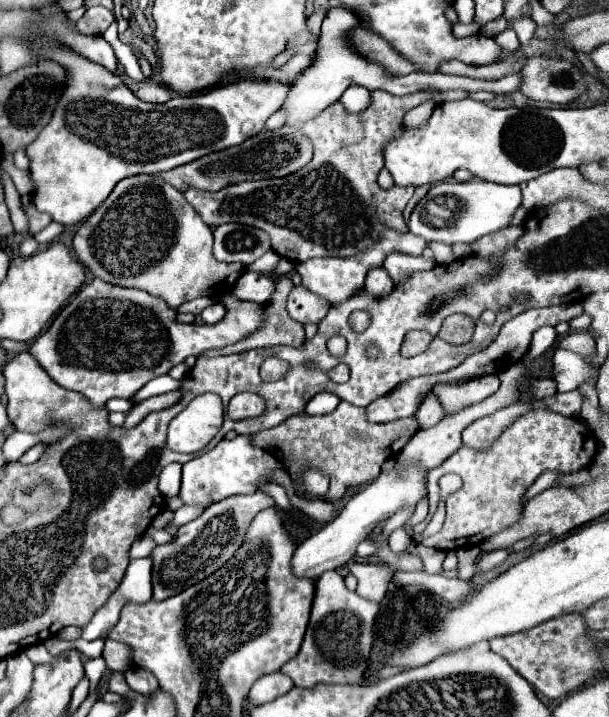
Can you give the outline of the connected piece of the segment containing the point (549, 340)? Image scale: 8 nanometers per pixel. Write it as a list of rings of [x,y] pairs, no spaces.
[[[542,326],[542,328],[534,334],[532,344],[530,344],[530,348],[523,357],[523,360],[533,360],[534,358],[542,356],[546,350],[550,350],[550,348],[554,346],[556,336],[558,336],[558,334],[556,334],[556,328],[554,328],[554,326]]]

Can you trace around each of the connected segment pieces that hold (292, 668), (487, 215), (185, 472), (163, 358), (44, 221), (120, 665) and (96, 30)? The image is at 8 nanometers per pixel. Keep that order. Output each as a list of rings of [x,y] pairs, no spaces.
[[[324,572],[316,580],[312,614],[302,648],[296,658],[282,666],[282,672],[294,680],[298,688],[312,688],[318,682],[326,684],[358,684],[368,668],[372,648],[372,626],[378,614],[378,604],[364,600],[344,586],[344,578],[336,572]]]
[[[440,182],[434,184],[428,194],[416,204],[408,220],[408,230],[426,240],[438,240],[446,244],[474,242],[484,234],[496,232],[508,226],[512,214],[522,204],[520,186],[502,186],[492,182]]]
[[[236,436],[234,440],[224,438],[210,452],[202,454],[202,456],[196,456],[194,460],[190,460],[190,462],[186,462],[182,466],[182,488],[178,492],[178,498],[182,502],[184,502],[184,498],[190,500],[190,502],[184,502],[184,504],[204,500],[198,506],[208,508],[210,504],[220,502],[220,500],[224,500],[228,496],[256,492],[256,488],[258,488],[258,484],[262,480],[276,482],[272,474],[280,466],[282,464],[280,464],[280,460],[276,456],[272,456],[270,452],[266,452],[262,448],[252,446],[248,436]]]
[[[100,278],[82,286],[80,292],[70,300],[66,308],[52,320],[50,328],[38,336],[30,348],[30,354],[40,362],[40,366],[60,384],[62,388],[86,394],[94,406],[104,406],[110,398],[132,398],[146,382],[156,376],[168,374],[168,370],[188,356],[200,356],[210,348],[230,346],[250,336],[264,324],[264,310],[256,302],[246,302],[236,298],[232,292],[224,298],[226,316],[216,324],[178,324],[176,310],[168,308],[164,300],[136,288],[112,286]]]
[[[34,206],[24,208],[24,212],[26,212],[28,220],[30,220],[30,228],[28,228],[28,233],[30,235],[34,235],[34,232],[40,232],[40,228],[45,228],[52,222],[52,219],[48,214],[39,212]]]
[[[106,640],[102,658],[106,660],[108,670],[118,670],[118,672],[126,672],[130,668],[130,648],[122,642],[114,642],[114,640]]]
[[[102,6],[88,8],[86,14],[76,22],[76,30],[80,34],[90,34],[90,36],[100,36],[104,30],[114,22],[114,14]]]

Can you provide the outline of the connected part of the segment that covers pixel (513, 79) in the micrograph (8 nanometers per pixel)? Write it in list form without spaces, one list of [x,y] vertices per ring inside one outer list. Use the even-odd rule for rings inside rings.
[[[330,8],[324,16],[322,22],[322,32],[318,38],[318,48],[314,54],[312,64],[300,72],[300,76],[296,78],[292,92],[288,94],[286,102],[284,102],[284,110],[288,112],[288,120],[286,124],[292,126],[300,126],[304,120],[310,120],[312,116],[320,114],[326,106],[330,106],[332,102],[340,100],[342,92],[350,86],[350,84],[360,84],[368,90],[386,90],[390,94],[396,96],[404,96],[410,92],[418,92],[424,88],[440,88],[440,90],[468,90],[468,92],[478,92],[478,90],[486,90],[496,94],[504,94],[516,91],[521,84],[520,73],[513,74],[495,81],[476,80],[476,78],[466,78],[466,76],[446,76],[446,74],[428,74],[428,72],[414,72],[408,76],[388,76],[388,72],[384,72],[382,64],[376,64],[364,56],[360,56],[360,52],[356,52],[356,48],[350,42],[350,32],[360,24],[358,16],[344,8]]]

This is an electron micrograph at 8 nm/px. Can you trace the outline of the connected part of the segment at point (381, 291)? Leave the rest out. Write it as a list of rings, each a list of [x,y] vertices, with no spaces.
[[[372,268],[372,272],[368,272],[364,288],[372,294],[372,296],[384,296],[388,294],[388,290],[394,286],[392,278],[388,276],[388,272],[384,272],[384,268]]]

